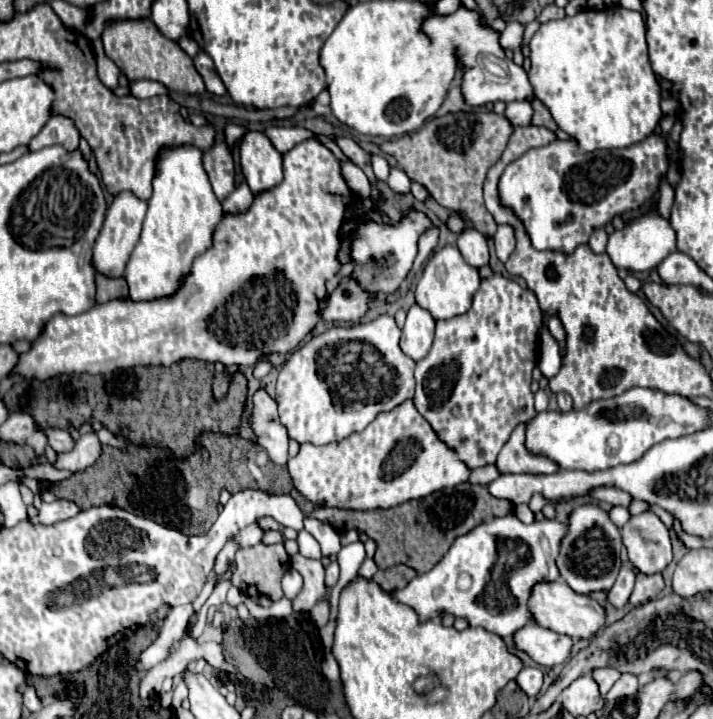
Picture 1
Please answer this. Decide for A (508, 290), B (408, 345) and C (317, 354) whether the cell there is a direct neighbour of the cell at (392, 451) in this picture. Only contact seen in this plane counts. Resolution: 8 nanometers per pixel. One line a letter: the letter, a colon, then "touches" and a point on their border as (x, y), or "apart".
A: touches (438, 436)
B: apart
C: touches (357, 431)

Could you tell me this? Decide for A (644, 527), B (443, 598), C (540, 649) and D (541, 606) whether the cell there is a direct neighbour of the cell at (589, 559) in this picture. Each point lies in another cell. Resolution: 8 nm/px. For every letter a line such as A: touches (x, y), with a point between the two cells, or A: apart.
A: touches (621, 536)
B: touches (559, 551)
C: apart
D: touches (573, 589)

